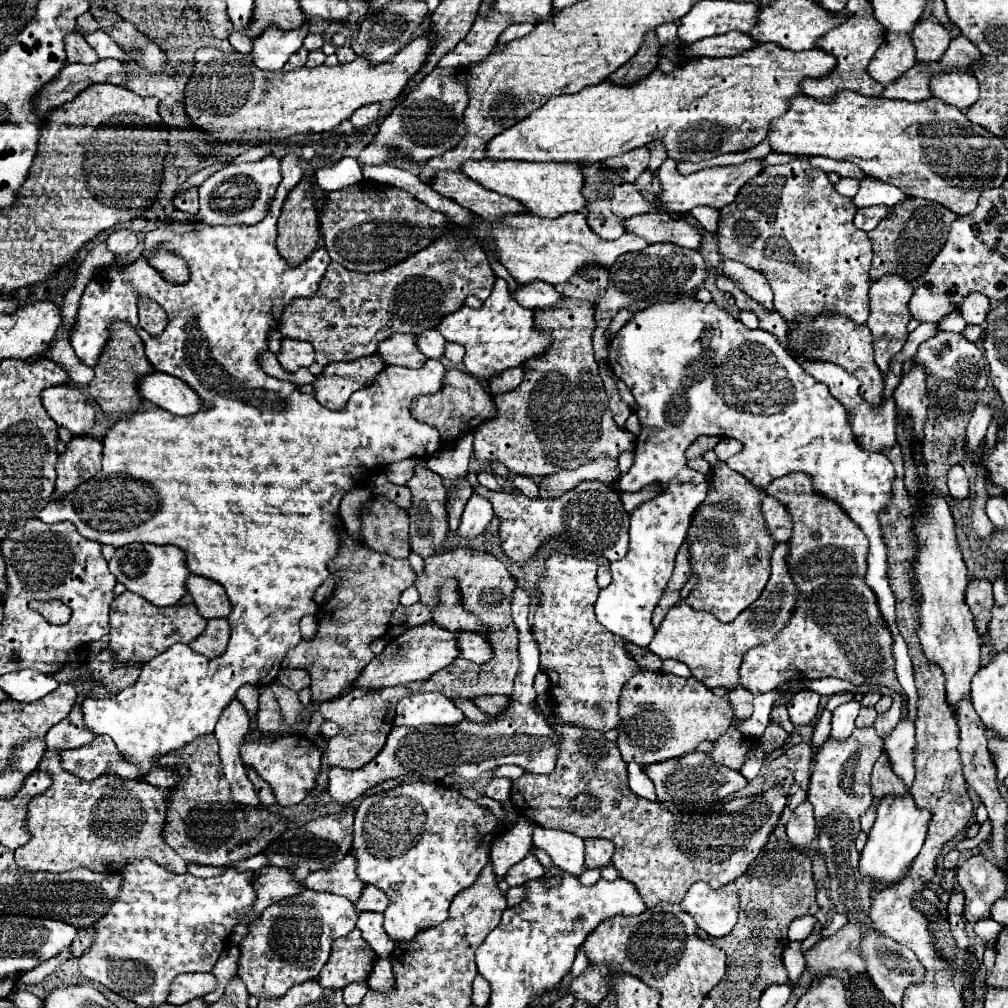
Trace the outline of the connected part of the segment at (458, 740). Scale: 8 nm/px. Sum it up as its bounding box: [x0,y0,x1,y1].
[327,586,559,804]

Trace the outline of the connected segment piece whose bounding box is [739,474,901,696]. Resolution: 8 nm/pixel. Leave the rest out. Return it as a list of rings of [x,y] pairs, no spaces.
[[[787,474],[783,478],[777,478],[765,488],[765,492],[767,496],[779,500],[793,518],[793,534],[789,540],[787,566],[795,586],[799,588],[799,598],[787,626],[771,642],[749,648],[743,654],[743,662],[739,668],[741,684],[757,696],[777,688],[783,682],[819,680],[833,676],[847,680],[851,684],[889,686],[891,690],[901,692],[901,686],[897,684],[893,672],[893,654],[891,654],[893,640],[877,608],[875,594],[865,584],[865,564],[867,564],[865,558],[869,550],[865,534],[841,510],[841,506],[837,506],[837,502],[815,494],[811,490],[811,478],[805,478],[805,474]]]

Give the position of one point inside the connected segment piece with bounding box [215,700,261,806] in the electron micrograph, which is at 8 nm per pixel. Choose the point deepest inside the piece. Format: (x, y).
(233, 726)

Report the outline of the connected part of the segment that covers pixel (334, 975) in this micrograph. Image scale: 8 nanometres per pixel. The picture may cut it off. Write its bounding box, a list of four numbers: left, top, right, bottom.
[317,928,375,990]

